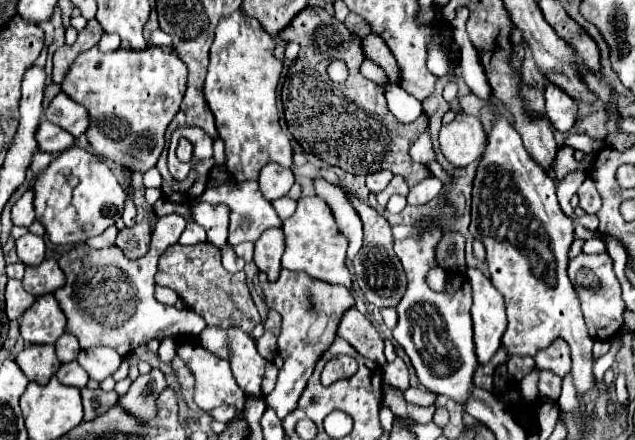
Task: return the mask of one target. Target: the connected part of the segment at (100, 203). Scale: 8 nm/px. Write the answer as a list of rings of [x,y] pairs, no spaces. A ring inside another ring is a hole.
[[[72,146],[62,152],[34,182],[36,220],[44,224],[50,242],[82,244],[112,226],[124,210],[126,192],[104,160]]]

